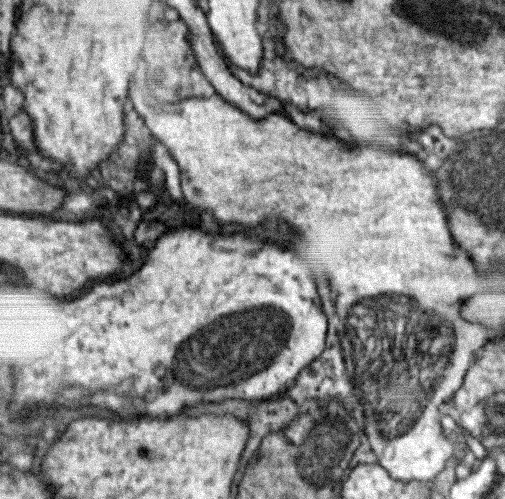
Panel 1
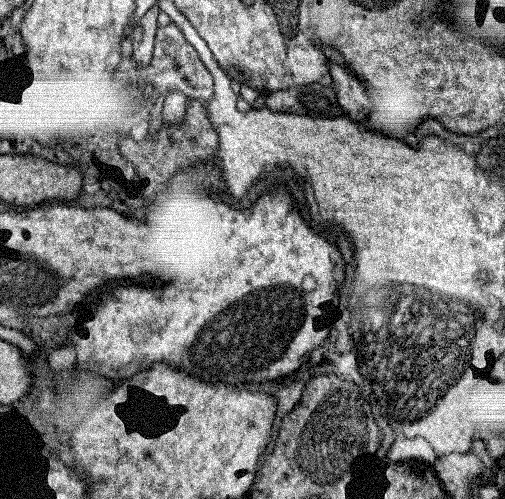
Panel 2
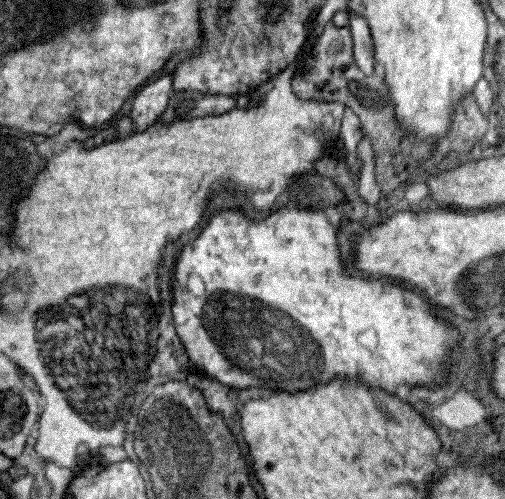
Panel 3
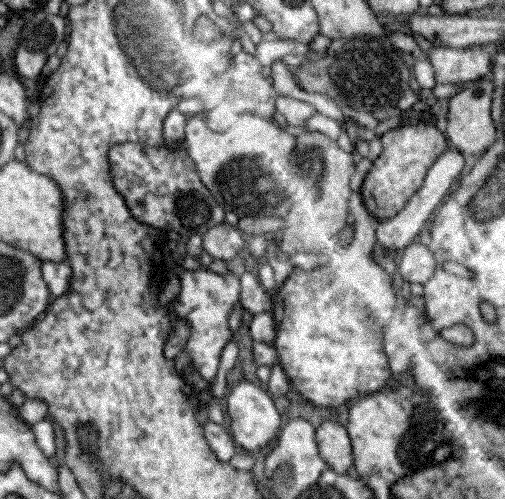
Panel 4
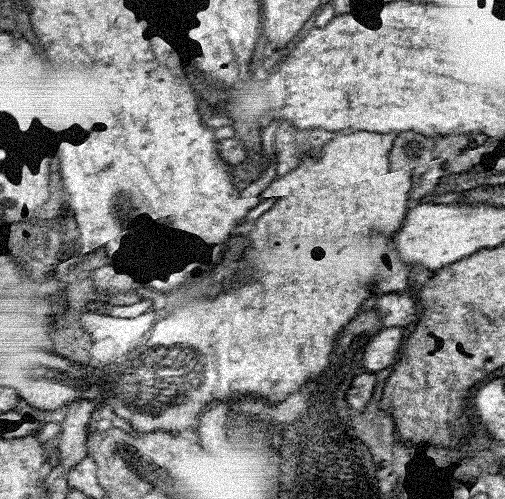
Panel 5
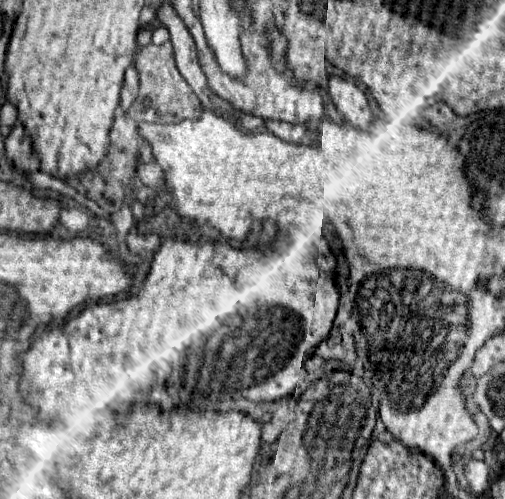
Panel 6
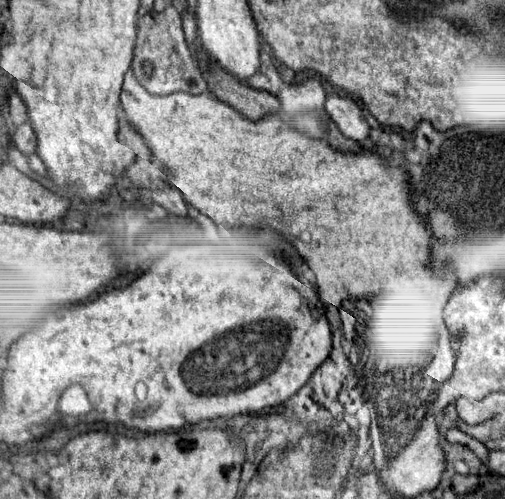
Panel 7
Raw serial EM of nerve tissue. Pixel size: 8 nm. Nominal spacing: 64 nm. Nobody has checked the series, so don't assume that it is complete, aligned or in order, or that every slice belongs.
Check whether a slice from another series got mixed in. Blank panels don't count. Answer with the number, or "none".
4

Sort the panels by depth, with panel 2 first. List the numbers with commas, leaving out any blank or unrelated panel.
2, 3, 6, 1, 7, 5

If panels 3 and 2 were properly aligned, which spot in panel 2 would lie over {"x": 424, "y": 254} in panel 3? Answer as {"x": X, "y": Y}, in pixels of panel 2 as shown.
{"x": 80, "y": 254}

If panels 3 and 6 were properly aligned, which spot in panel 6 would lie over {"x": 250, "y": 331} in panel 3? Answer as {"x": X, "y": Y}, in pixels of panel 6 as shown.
{"x": 259, "y": 338}

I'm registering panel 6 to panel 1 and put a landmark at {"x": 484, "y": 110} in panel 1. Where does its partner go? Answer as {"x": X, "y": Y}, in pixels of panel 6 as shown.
{"x": 493, "y": 89}

